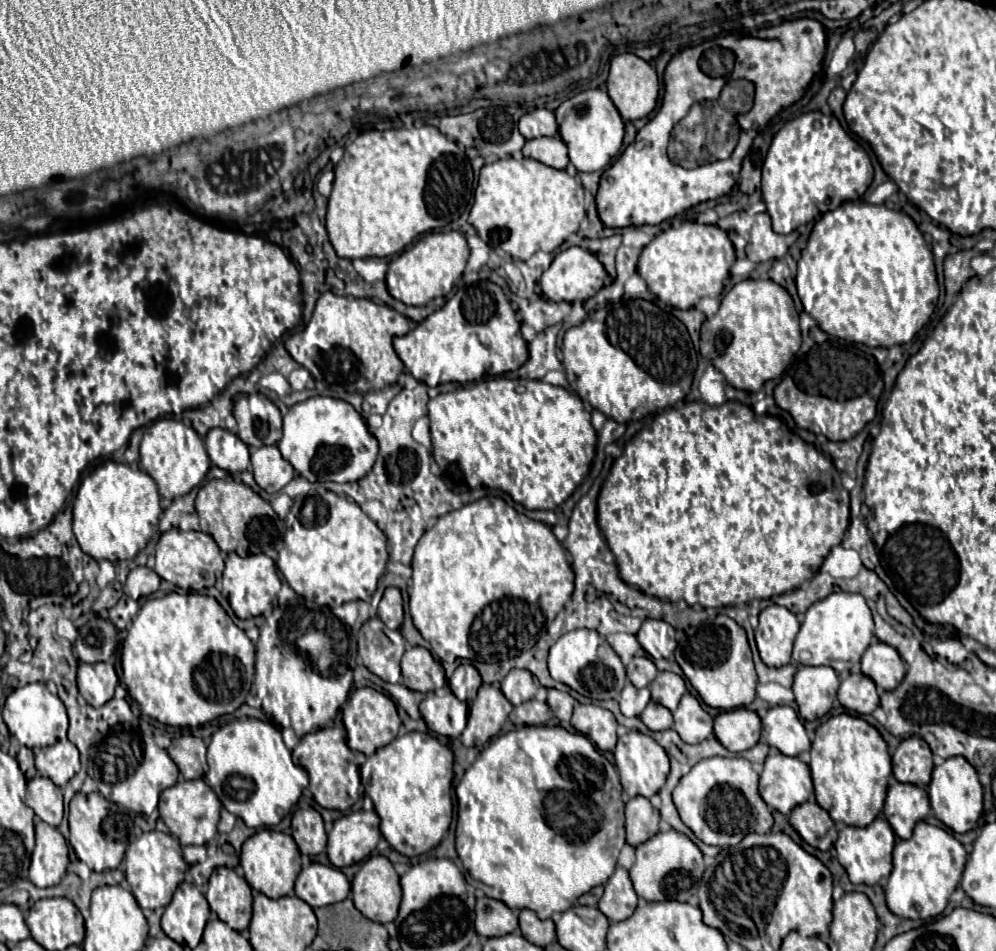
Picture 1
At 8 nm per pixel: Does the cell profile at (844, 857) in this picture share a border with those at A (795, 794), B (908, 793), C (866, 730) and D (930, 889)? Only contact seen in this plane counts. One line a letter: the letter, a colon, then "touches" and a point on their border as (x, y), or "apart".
A: apart
B: touches (890, 826)
C: touches (865, 825)
D: touches (891, 861)

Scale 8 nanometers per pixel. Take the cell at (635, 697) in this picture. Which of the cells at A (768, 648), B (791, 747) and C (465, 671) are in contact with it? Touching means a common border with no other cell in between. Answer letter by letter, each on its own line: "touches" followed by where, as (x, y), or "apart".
A: apart
B: apart
C: apart

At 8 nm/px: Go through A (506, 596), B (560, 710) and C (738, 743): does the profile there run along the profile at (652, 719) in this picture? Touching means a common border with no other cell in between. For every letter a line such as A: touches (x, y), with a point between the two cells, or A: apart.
A: apart
B: apart
C: apart

